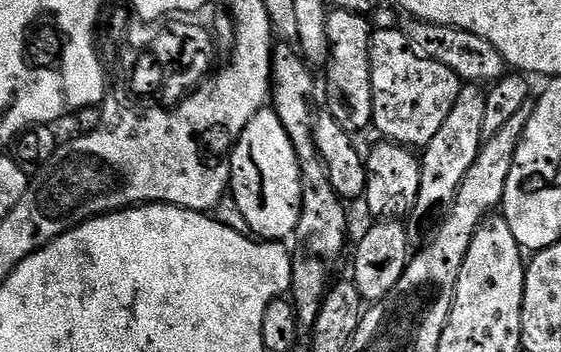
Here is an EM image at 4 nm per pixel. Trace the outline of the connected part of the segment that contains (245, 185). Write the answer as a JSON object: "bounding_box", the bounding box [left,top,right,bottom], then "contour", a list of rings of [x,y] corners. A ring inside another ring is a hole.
{"bounding_box":[229,109,303,241],"contour":[[[274,109],[256,111],[255,116],[243,126],[229,152],[229,162],[229,195],[235,198],[236,209],[247,222],[246,230],[263,241],[290,240],[298,226],[299,208],[303,199],[301,170],[294,145]]]}

